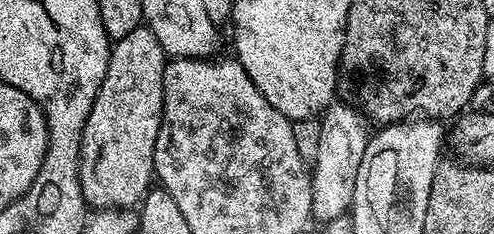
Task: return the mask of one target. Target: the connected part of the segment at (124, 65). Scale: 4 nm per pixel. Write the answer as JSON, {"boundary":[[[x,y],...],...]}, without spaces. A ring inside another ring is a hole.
{"boundary":[[[145,27],[133,29],[128,35],[124,35],[124,39],[113,42],[104,83],[100,83],[100,91],[92,103],[92,111],[84,123],[82,132],[82,158],[78,164],[78,174],[82,194],[91,210],[103,211],[137,206],[151,188],[155,180],[154,152],[156,135],[162,122],[162,84],[167,60],[156,35],[152,35],[152,31]]]}

